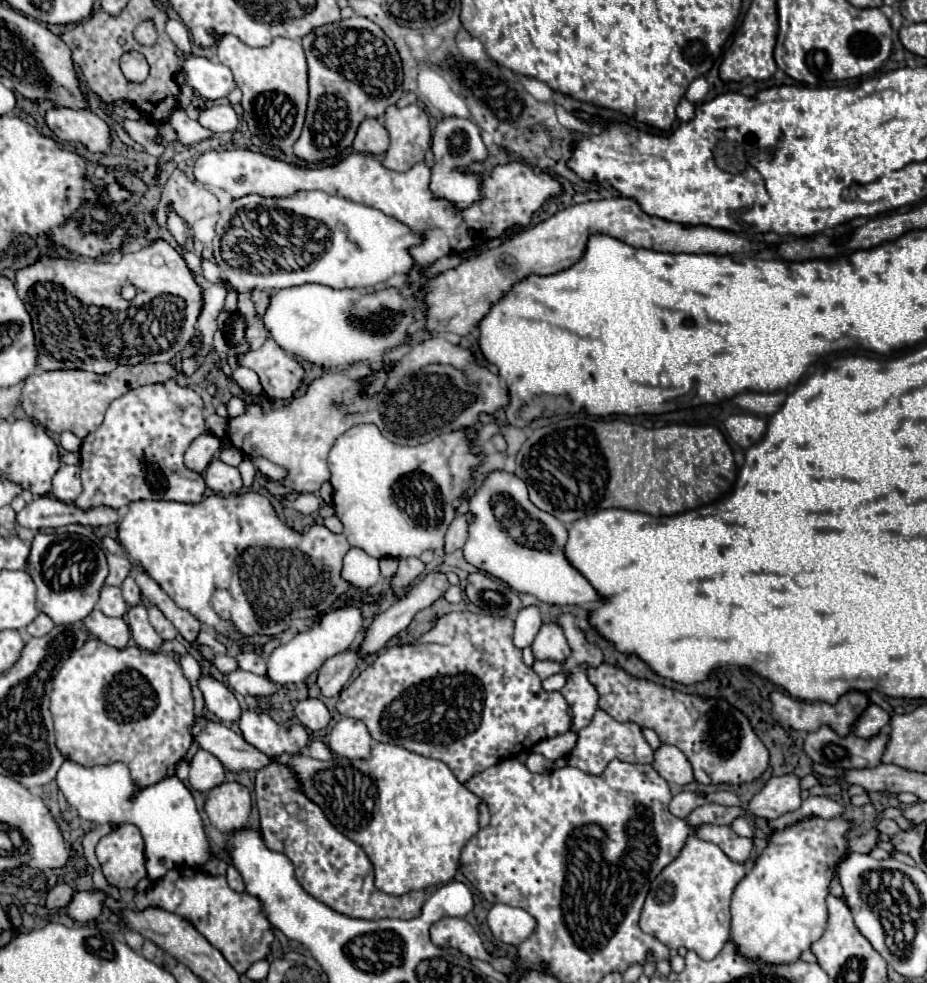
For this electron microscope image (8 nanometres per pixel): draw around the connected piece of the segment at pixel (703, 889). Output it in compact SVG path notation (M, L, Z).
M690 834L678 858L652 882L642 908L640 928L672 950L684 946L686 950L694 950L702 960L712 960L730 938L730 898L742 878L742 864L728 860L716 844Z

